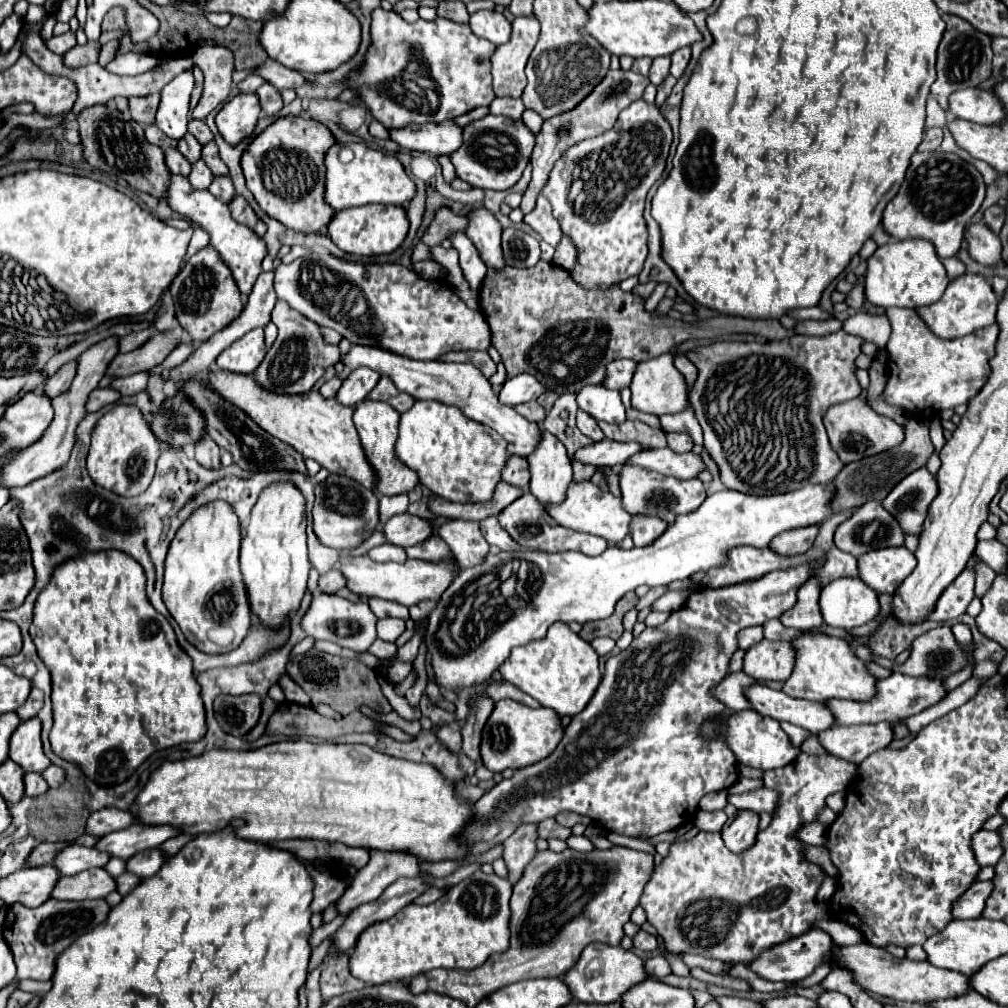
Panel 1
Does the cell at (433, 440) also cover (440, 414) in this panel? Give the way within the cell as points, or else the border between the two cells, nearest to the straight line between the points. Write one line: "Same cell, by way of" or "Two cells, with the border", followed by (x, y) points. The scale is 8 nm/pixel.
Same cell, by way of (430, 426)

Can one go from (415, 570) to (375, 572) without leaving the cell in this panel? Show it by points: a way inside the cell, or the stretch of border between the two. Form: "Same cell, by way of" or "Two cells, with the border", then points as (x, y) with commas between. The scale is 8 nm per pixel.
Same cell, by way of (395, 578)

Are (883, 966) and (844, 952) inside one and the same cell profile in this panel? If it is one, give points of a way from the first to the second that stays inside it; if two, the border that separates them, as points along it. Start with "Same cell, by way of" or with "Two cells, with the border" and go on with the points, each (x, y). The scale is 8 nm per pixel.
Same cell, by way of (864, 959)

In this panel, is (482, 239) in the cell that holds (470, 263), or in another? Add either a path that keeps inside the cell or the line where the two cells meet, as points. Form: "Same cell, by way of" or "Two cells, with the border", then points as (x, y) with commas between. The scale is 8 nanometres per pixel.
Two cells, with the border (465, 230), (465, 235), (473, 242), (483, 263), (488, 268)

